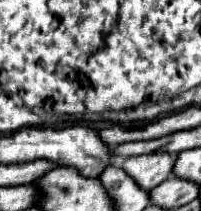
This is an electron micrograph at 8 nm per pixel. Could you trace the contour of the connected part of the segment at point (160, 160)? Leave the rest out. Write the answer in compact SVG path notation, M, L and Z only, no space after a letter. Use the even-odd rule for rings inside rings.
M156 152L156 154L126 158L122 168L124 172L128 172L128 176L132 176L132 180L136 180L136 184L140 184L140 188L152 190L172 174L172 166L174 166L174 156L166 152Z

